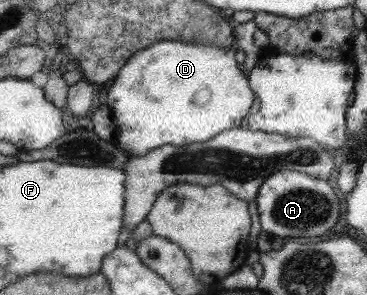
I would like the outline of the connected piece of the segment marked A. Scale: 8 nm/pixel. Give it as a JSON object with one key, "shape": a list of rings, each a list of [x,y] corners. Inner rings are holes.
{"shape":[[[279,170],[264,179],[255,198],[261,231],[274,236],[321,236],[339,220],[339,202],[325,180],[292,170]]]}

